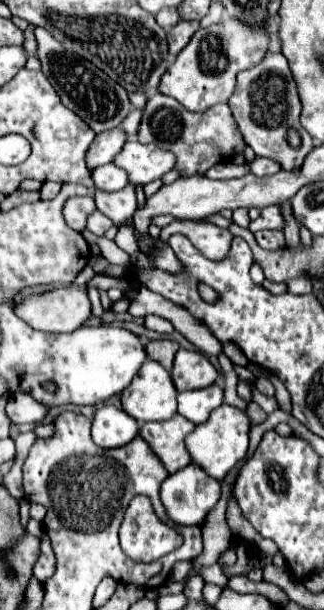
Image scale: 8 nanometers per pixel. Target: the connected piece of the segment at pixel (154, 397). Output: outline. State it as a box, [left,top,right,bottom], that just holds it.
[121,361,177,421]

